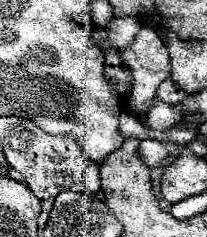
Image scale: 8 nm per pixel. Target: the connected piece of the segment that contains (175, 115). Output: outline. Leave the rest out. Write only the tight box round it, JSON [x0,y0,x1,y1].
[147,98,181,132]

